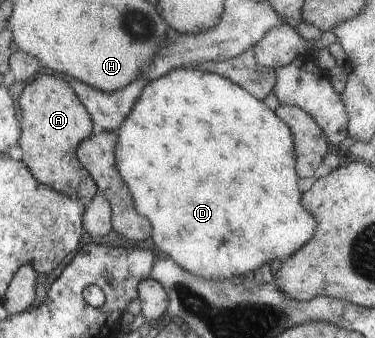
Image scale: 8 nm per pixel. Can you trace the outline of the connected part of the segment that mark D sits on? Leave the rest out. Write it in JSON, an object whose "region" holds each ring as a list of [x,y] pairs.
{"region":[[[174,68],[155,80],[149,80],[142,87],[139,96],[132,104],[131,110],[124,116],[119,128],[113,132],[117,137],[114,146],[114,165],[130,191],[135,211],[140,217],[146,218],[150,226],[153,227],[151,238],[157,249],[165,253],[165,256],[167,255],[183,270],[213,280],[243,275],[251,276],[251,271],[260,265],[269,263],[275,257],[283,259],[283,255],[293,253],[309,237],[313,236],[316,225],[314,218],[310,213],[305,213],[303,207],[299,205],[299,193],[297,193],[297,185],[295,185],[297,183],[297,171],[294,169],[293,135],[290,133],[289,127],[261,100],[243,90],[241,86],[231,82],[229,78],[223,78],[195,68]]]}

